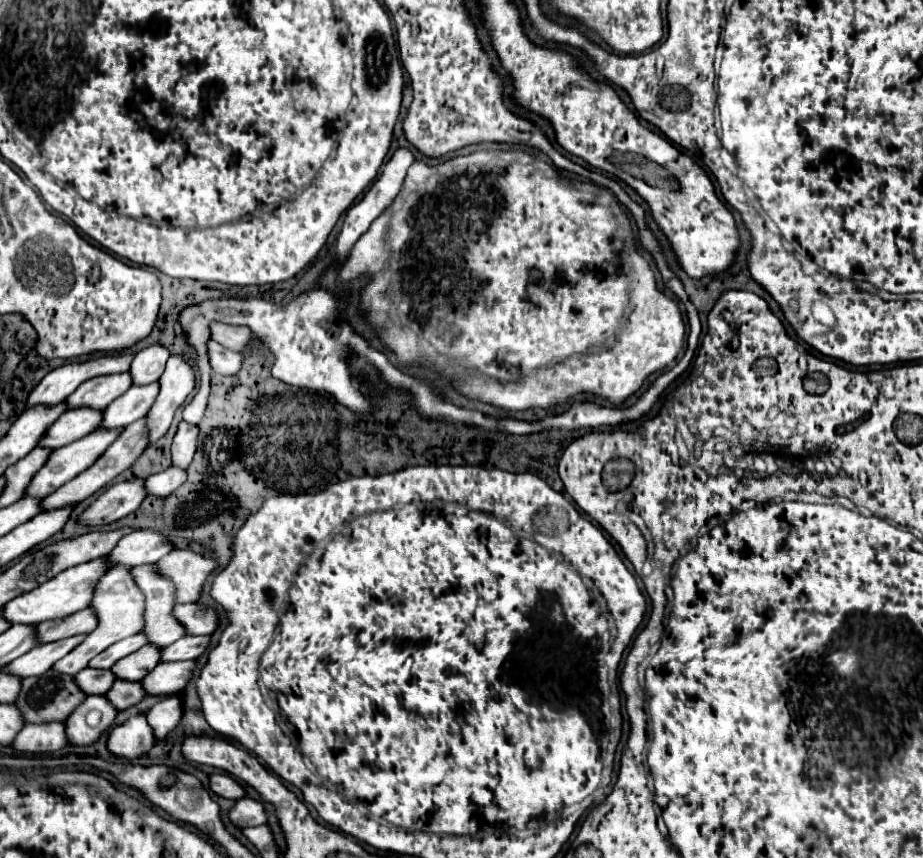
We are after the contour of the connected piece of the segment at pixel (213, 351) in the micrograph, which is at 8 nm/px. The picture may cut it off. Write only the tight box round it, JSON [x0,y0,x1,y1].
[206,339,242,375]

